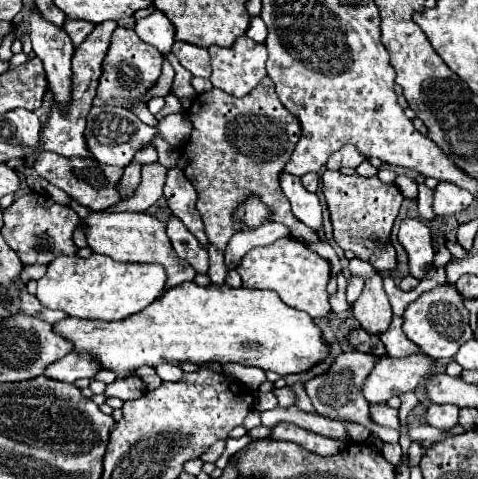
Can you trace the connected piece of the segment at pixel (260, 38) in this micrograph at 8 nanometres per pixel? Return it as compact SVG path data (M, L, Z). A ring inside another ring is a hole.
M253 16L251 18L246 36L257 41L257 43L264 43L267 37L267 26L260 16Z

